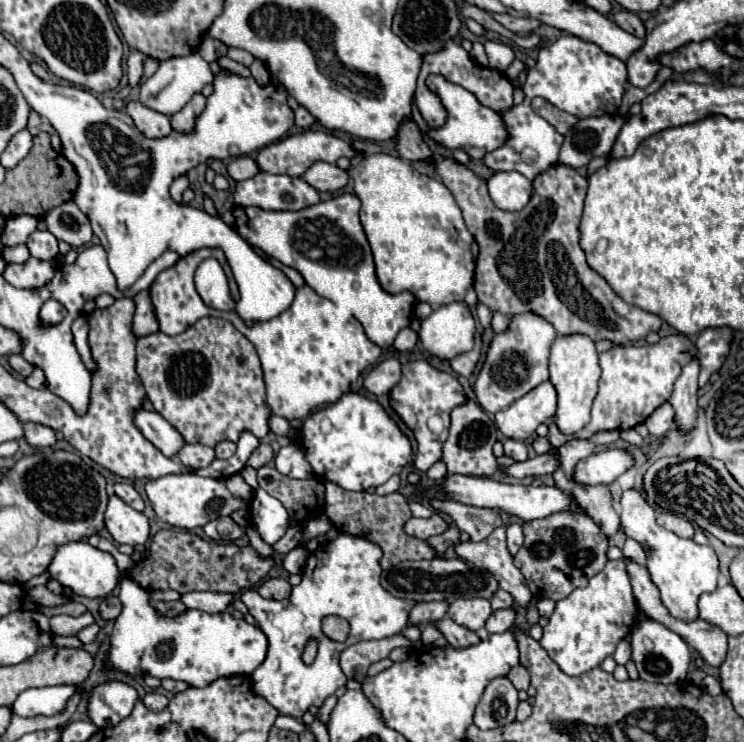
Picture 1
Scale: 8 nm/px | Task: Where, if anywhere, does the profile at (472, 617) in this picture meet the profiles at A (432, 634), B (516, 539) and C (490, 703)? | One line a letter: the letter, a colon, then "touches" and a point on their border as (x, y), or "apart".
A: apart
B: apart
C: apart

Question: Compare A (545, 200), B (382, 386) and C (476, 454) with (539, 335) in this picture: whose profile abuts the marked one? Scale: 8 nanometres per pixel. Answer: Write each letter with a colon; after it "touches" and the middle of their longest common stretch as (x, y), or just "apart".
A: touches (539, 316)
B: apart
C: touches (484, 410)

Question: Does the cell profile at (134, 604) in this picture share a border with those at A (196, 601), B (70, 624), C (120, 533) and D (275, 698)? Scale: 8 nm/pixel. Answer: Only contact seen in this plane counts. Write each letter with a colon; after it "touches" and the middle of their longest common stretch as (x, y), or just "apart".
A: touches (206, 611)
B: apart
C: apart
D: touches (267, 648)

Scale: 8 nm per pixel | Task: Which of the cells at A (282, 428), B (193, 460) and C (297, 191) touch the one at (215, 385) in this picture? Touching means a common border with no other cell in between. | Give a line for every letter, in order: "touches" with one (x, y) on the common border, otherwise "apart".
A: touches (268, 424)
B: touches (200, 443)
C: apart

